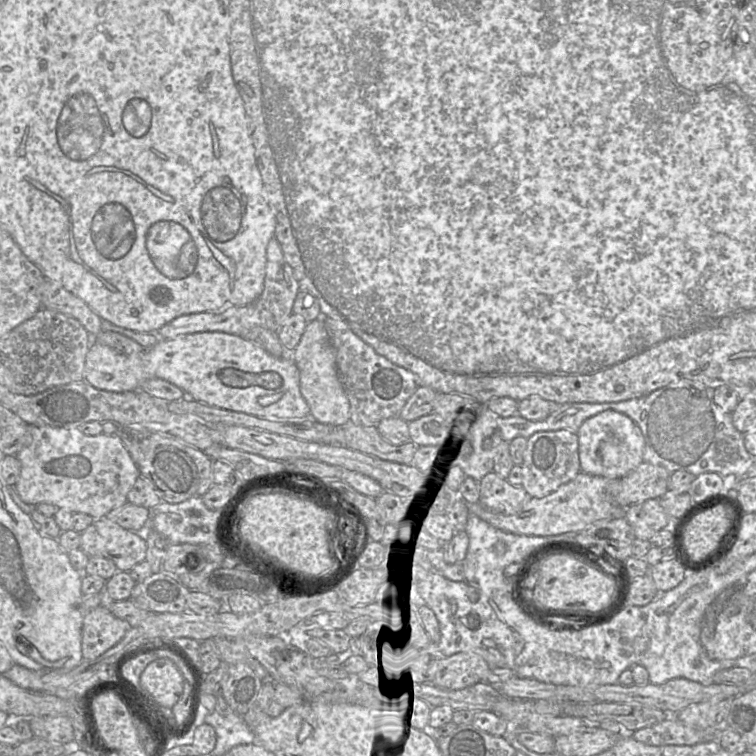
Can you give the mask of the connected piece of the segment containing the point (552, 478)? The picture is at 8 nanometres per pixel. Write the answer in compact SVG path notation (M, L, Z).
M566 430L534 433L527 438L521 469L522 487L534 498L545 497L573 480L581 472L577 433Z

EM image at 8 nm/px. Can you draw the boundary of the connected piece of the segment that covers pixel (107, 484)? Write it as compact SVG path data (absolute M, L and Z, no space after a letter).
M34 426L30 443L17 455L21 470L14 489L29 505L52 504L94 519L127 503L127 495L140 472L121 439L116 435L89 436L76 428Z

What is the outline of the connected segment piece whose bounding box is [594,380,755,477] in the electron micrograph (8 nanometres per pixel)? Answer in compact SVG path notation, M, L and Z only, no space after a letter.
M680 380L639 398L594 404L608 406L608 410L625 414L634 421L644 437L643 460L646 462L660 465L670 473L685 470L694 476L713 472L723 477L730 474L745 477L755 457L746 450L744 434L734 426L731 414L723 411L714 402L713 394L714 389L701 382Z

